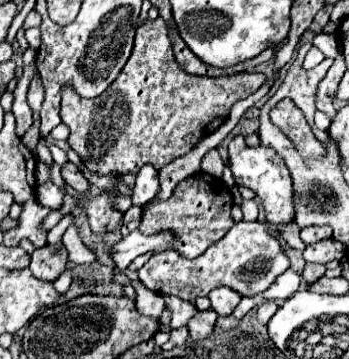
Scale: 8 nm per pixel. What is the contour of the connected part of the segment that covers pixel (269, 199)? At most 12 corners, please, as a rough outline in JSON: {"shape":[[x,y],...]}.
{"shape":[[228,145],[236,185],[256,191],[278,231],[294,221],[290,171],[274,149]]}

